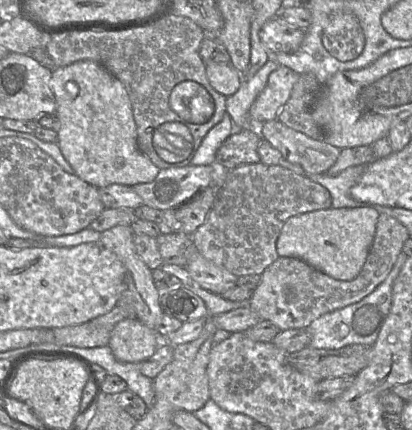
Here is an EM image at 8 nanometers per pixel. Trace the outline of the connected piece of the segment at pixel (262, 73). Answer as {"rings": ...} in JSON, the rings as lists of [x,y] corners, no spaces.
{"rings":[[[270,56],[266,64],[251,79],[243,80],[239,90],[227,97],[226,112],[237,126],[243,129],[252,128],[250,108],[265,88],[270,74],[278,67],[279,65]]]}

